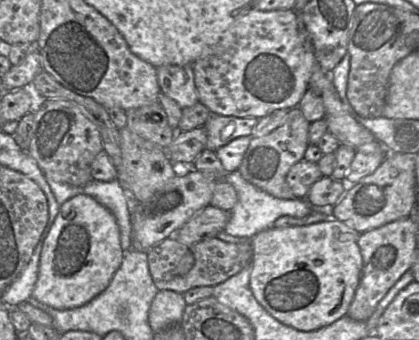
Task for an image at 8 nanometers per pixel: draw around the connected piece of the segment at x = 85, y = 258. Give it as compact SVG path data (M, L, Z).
M79 194L60 206L43 245L32 297L58 310L83 306L108 287L125 253L114 215L91 196Z

